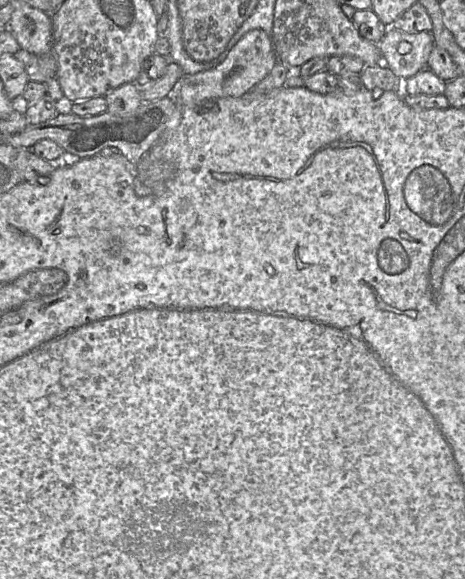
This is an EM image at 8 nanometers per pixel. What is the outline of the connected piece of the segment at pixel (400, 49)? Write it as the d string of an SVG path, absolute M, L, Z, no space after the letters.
M389 27L378 43L382 64L405 80L427 68L435 43L431 32L406 33Z

